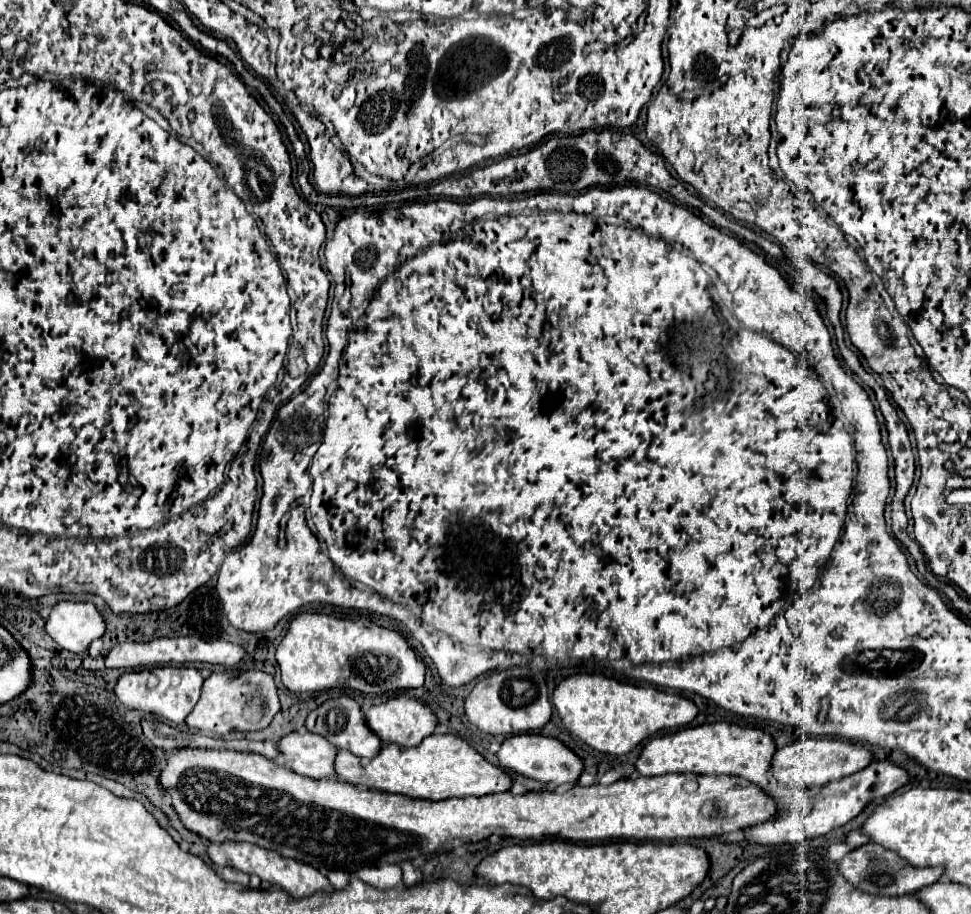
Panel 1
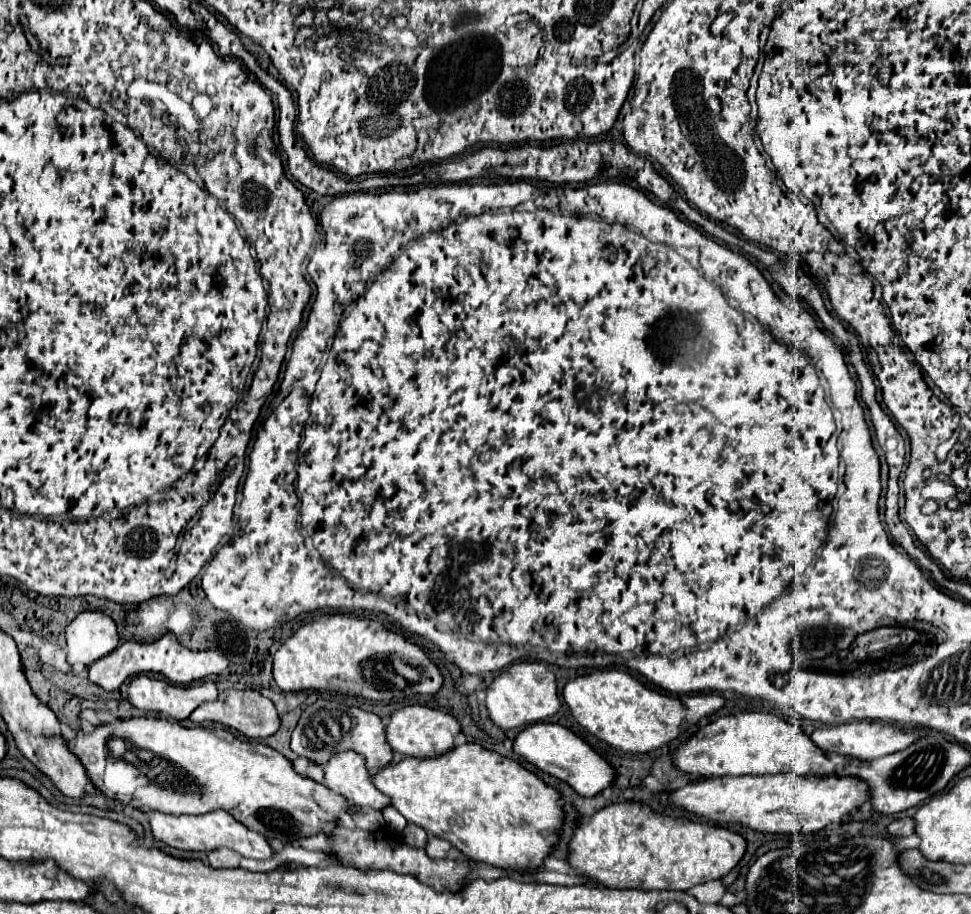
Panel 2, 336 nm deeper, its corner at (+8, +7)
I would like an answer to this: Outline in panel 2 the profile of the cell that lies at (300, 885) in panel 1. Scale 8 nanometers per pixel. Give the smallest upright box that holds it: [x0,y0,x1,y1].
[147,810,273,860]

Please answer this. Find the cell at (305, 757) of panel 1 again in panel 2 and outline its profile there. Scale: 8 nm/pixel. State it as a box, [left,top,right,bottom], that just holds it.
[325,752,391,810]

